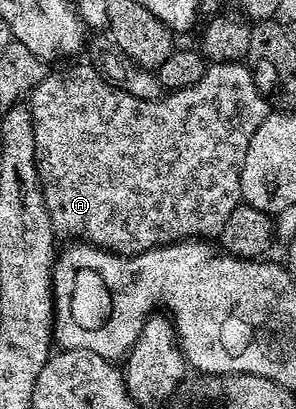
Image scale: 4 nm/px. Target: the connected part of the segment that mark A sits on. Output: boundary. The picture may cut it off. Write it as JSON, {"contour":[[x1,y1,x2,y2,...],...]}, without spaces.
{"contour":[[82,62,82,64,70,63,68,66,61,66,58,72,50,71,44,78,43,82,39,82,39,86,35,86,33,91,27,97,27,107,31,114,31,122,33,123,33,133,35,134,35,154,37,155,37,173,39,174,39,182,41,183,41,193,43,194,43,202,47,206,47,214,51,220,51,226,54,233,58,237,73,236,74,241,84,242,86,244,95,244,99,248,108,248,111,252,119,252,123,256,136,256,139,252,146,252,152,248,159,248,163,244,178,244,181,240,196,240,198,238,209,238,220,233,223,222,227,222,227,218,231,218,231,210,235,210,238,204,242,203,241,199,241,167,243,166,243,158,247,158,247,150,251,146,251,138,255,138,255,130,270,114,271,104,267,99,266,93,255,82,255,78,251,74,248,63,245,62,223,62,222,64,210,63,205,69,203,78,199,78,199,82,195,82,195,86,187,86,170,91,168,94,162,95,159,100,144,100,143,98,135,98,131,94,127,94,123,90,119,90,115,86,111,86,108,80,102,78,101,75,93,69,92,64]]}

